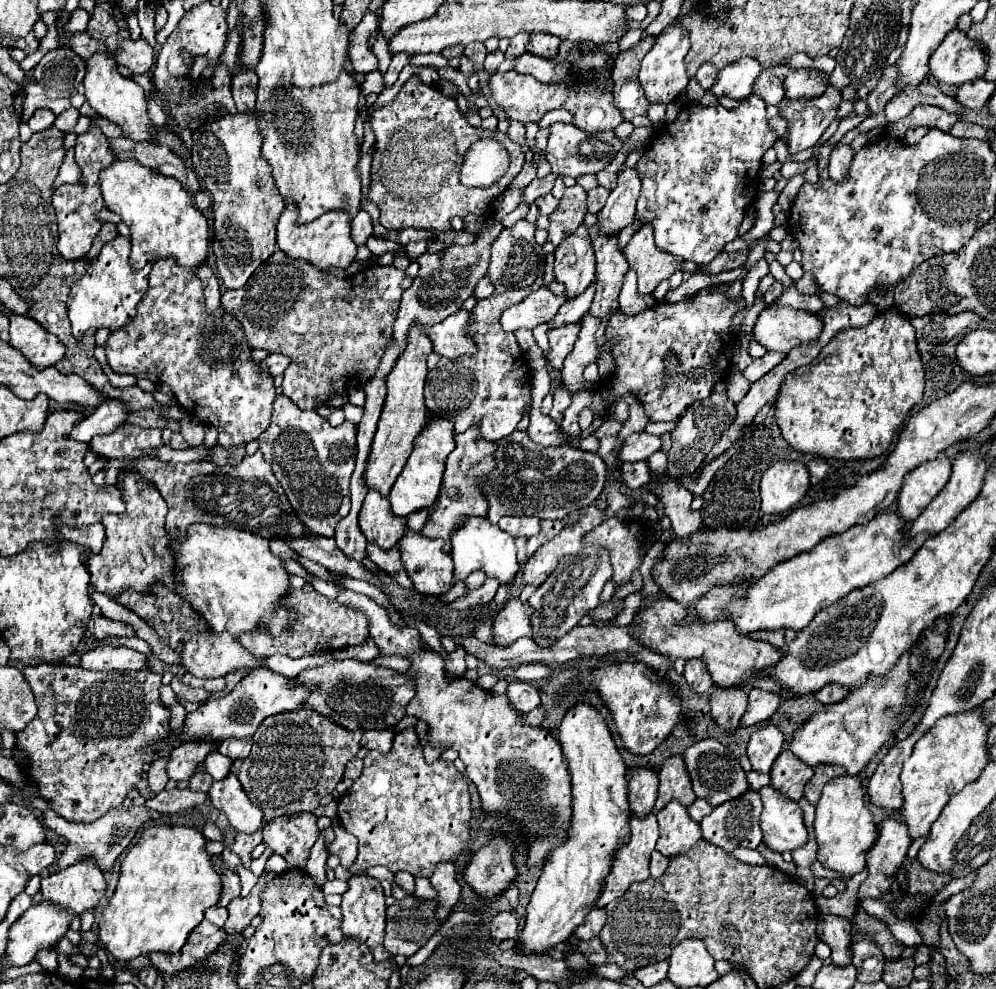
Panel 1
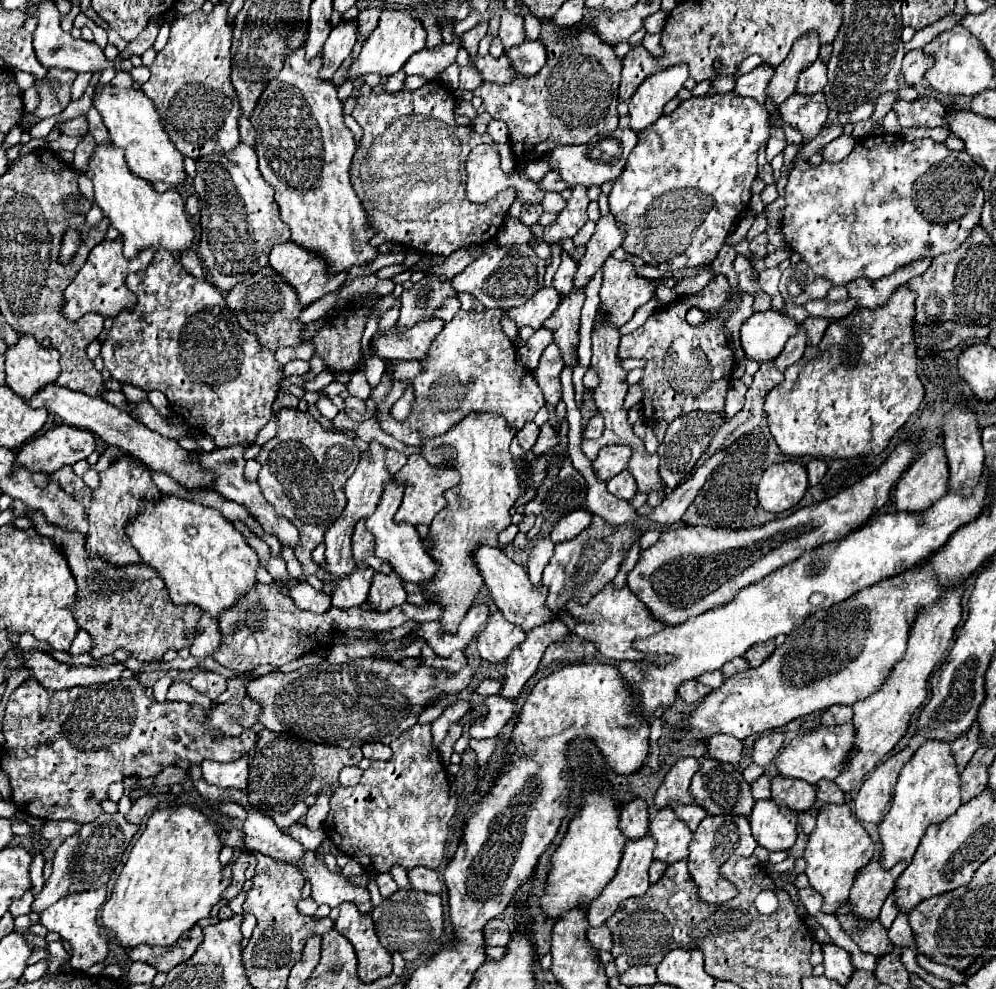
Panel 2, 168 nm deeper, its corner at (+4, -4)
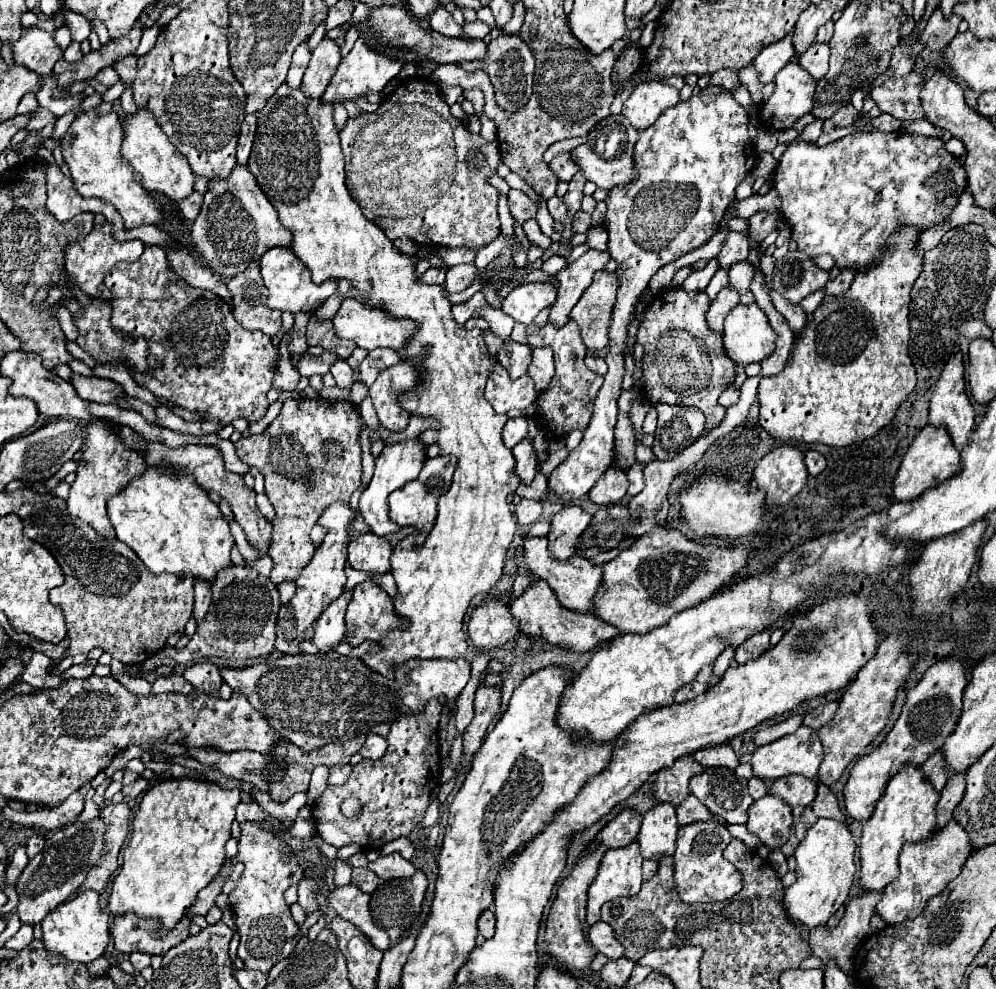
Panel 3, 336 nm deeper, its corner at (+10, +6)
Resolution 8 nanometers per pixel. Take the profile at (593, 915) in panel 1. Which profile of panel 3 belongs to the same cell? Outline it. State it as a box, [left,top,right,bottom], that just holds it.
[589,922,623,960]

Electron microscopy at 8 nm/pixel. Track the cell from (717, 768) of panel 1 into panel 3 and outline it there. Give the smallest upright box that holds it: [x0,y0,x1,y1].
[691,770,753,824]

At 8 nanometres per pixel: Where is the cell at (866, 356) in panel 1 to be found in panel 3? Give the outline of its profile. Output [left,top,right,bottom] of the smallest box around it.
[759,226,923,446]

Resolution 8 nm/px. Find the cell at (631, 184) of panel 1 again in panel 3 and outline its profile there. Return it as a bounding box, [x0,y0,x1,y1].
[549,250,611,326]

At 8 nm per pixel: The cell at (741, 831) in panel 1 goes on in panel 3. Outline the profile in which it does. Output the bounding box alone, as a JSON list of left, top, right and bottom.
[675,818,741,902]

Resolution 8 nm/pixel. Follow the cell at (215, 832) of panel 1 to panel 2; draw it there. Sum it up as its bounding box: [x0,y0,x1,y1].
[223,828,249,852]

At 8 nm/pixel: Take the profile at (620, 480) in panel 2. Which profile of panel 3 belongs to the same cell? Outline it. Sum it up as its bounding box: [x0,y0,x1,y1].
[589,466,629,504]

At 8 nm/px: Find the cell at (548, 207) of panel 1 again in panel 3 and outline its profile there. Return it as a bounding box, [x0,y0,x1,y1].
[509,190,537,224]

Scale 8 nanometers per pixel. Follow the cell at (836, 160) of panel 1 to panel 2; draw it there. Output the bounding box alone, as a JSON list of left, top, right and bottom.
[823,134,855,162]

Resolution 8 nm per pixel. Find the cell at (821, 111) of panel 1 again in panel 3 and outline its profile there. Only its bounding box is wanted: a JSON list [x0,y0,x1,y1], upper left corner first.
[761,60,815,130]

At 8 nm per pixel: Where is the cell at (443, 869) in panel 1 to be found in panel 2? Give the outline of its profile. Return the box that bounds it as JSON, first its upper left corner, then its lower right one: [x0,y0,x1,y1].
[409,868,441,894]

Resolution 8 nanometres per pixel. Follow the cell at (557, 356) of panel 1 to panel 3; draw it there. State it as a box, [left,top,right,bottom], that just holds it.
[527,346,553,394]

